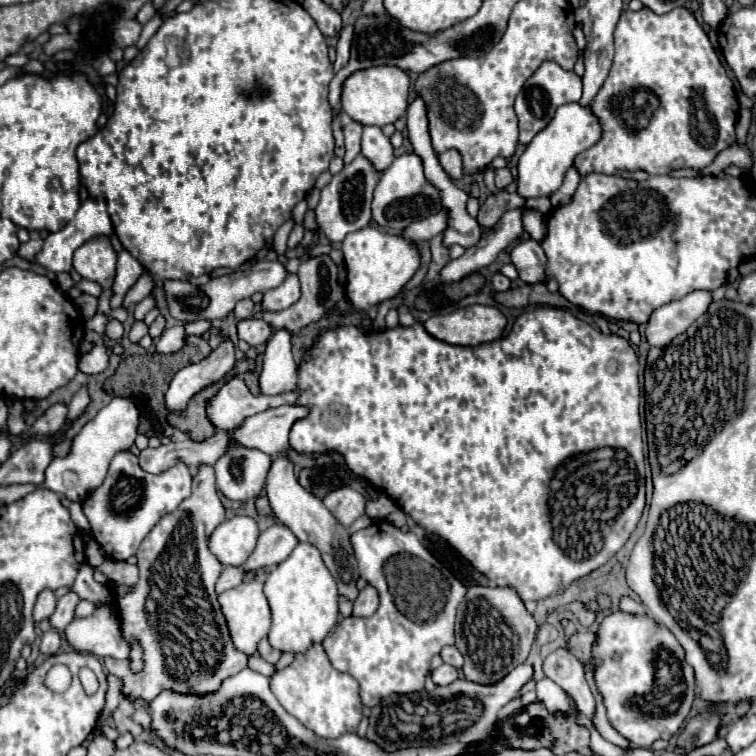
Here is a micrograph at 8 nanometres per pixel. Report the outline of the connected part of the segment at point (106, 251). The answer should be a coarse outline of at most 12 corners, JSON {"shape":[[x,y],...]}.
{"shape":[[106,236],[84,242],[74,252],[82,278],[110,288],[116,252]]}

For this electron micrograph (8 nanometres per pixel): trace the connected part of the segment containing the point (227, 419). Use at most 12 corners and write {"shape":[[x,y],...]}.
{"shape":[[240,376],[210,400],[206,416],[232,432],[248,416],[292,404],[296,394],[254,396]]}

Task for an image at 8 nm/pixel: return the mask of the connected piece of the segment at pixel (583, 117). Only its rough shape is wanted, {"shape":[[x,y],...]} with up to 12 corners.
{"shape":[[578,102],[556,110],[518,160],[518,194],[550,196],[602,136]]}

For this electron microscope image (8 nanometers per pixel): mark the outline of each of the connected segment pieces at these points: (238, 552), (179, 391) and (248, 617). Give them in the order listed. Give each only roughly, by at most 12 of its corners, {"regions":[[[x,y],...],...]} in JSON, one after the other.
{"regions":[[[232,516],[210,536],[224,566],[242,566],[260,536],[250,516]],[[226,336],[206,358],[176,372],[166,408],[184,408],[200,388],[234,368]],[[256,578],[218,596],[236,648],[254,654],[272,622]]]}

